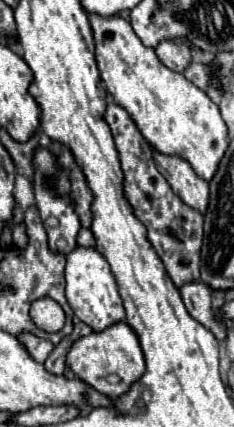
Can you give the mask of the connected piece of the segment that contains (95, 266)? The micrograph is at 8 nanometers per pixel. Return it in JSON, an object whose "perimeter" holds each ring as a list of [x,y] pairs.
{"perimeter":[[[77,246],[67,256],[65,280],[67,280],[67,302],[73,314],[81,322],[85,322],[93,332],[103,332],[109,326],[125,320],[125,310],[119,296],[119,286],[115,284],[115,276],[111,276],[107,260],[95,248]]]}

